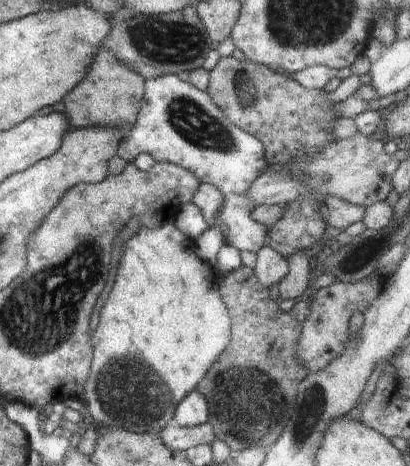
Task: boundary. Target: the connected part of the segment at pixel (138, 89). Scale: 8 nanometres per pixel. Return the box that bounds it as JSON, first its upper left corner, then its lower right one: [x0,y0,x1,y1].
[63,49,146,133]

